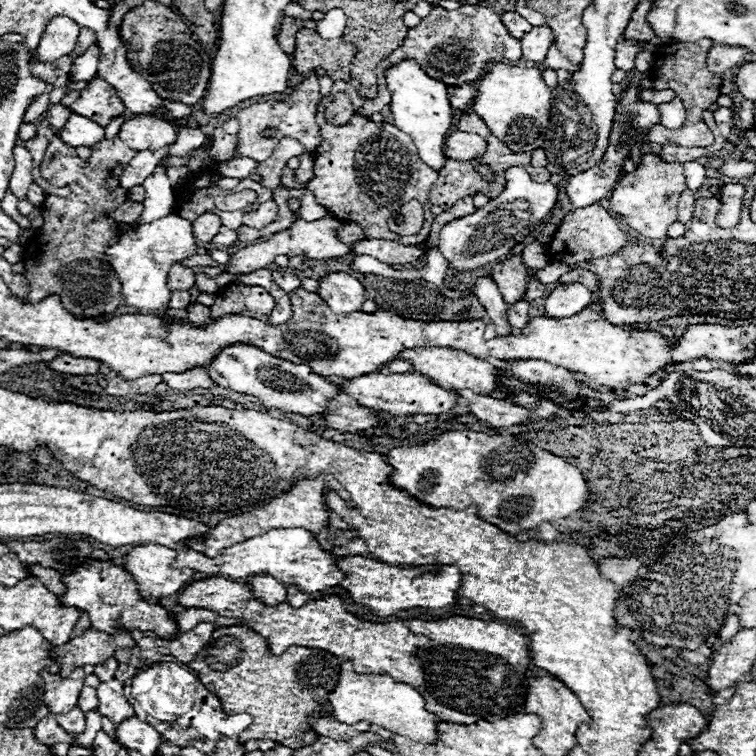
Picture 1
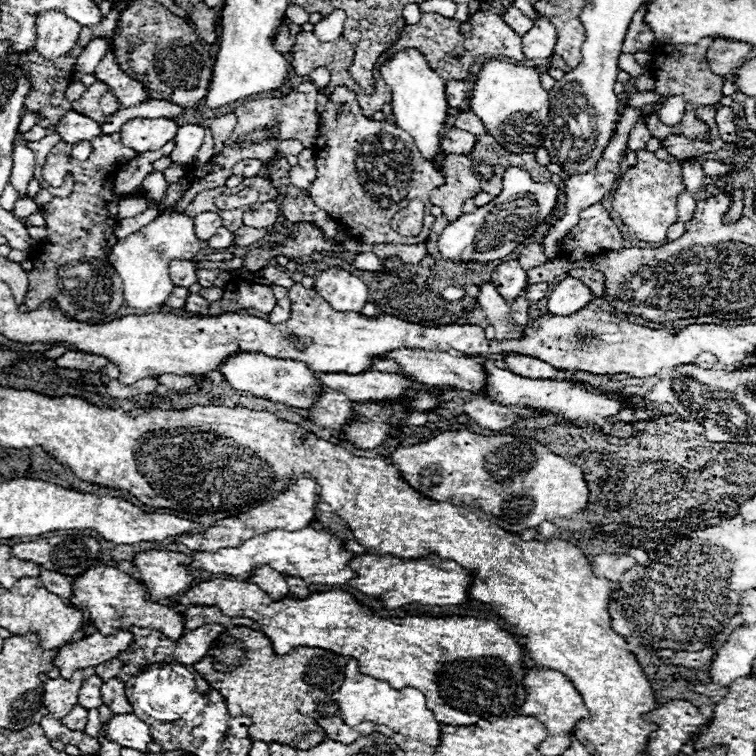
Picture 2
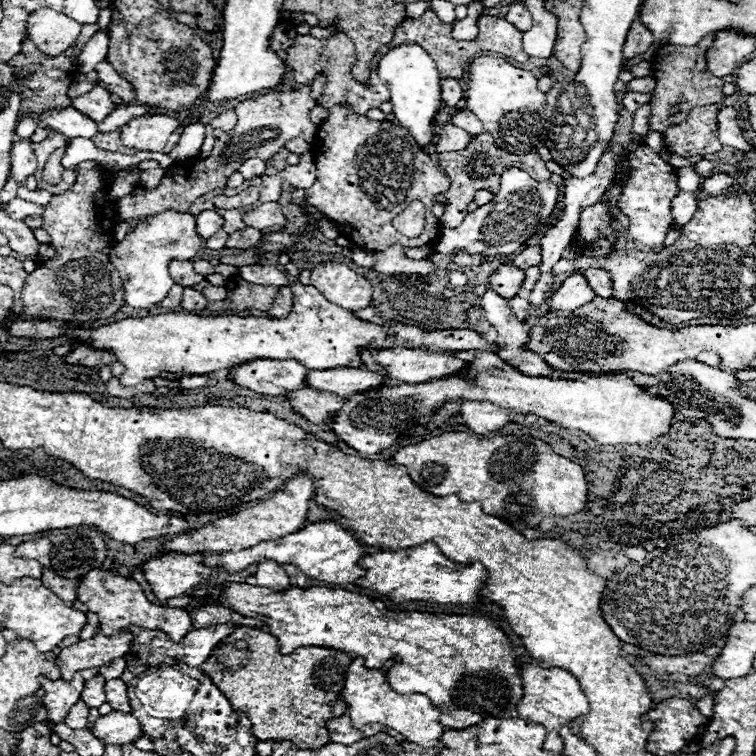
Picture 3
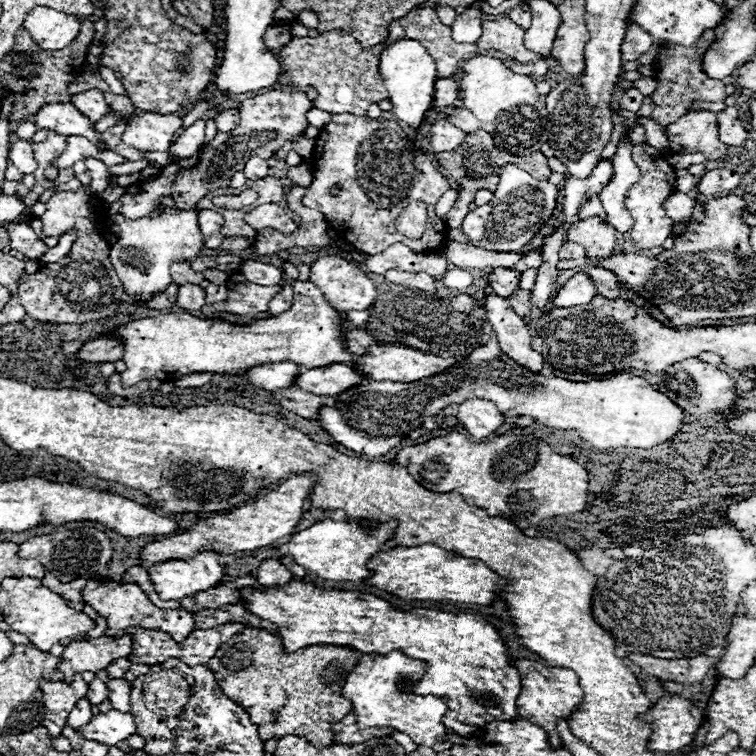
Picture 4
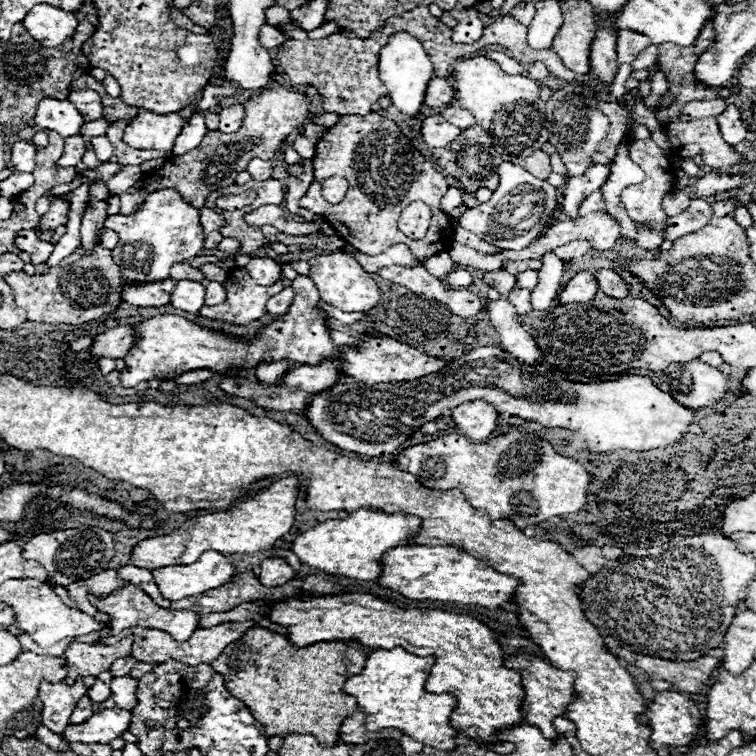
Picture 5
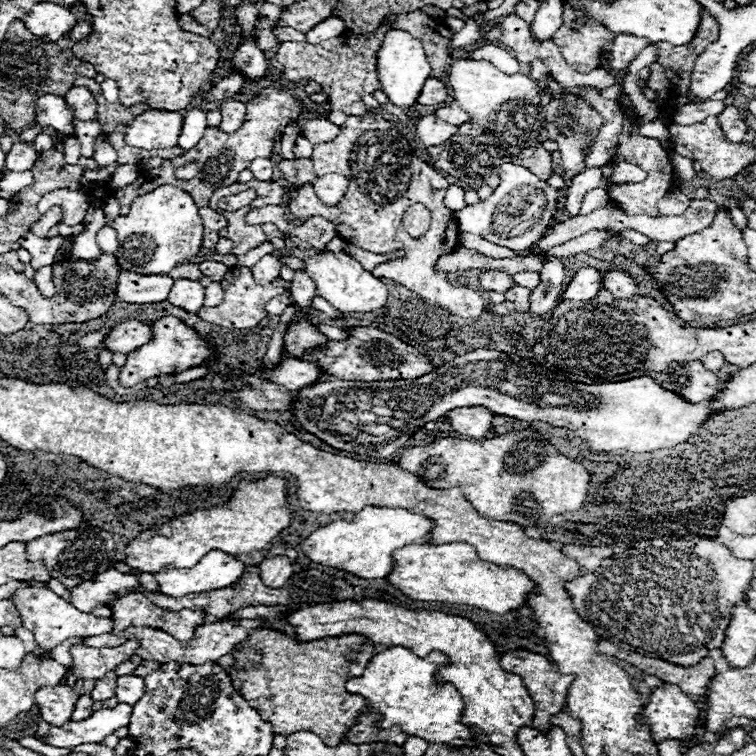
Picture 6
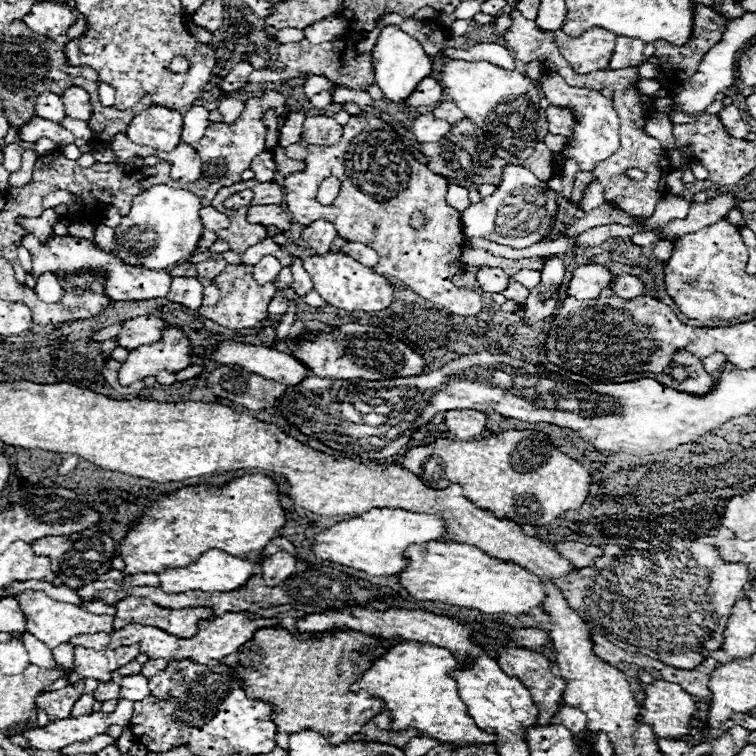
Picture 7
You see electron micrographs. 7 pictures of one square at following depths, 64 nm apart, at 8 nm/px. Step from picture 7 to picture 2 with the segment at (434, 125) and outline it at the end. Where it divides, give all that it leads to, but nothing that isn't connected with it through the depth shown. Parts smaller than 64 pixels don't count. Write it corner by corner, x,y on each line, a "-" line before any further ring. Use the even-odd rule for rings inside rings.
448,128
442,136
442,142
440,142
440,150
444,154
468,154
474,146
478,144
478,136
474,134
468,134
464,130
458,130
458,128

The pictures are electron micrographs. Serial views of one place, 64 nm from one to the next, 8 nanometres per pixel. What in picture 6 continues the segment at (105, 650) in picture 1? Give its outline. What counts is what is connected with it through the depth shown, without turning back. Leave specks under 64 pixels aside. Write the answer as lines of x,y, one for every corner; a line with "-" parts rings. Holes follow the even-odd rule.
126,640
122,646
116,648
90,648
84,644
74,644
70,646
70,656
72,656
72,668
66,678
66,684
74,684
80,678
92,678
92,680
102,680
108,670
114,670
120,662
128,660
134,650
136,650
134,640

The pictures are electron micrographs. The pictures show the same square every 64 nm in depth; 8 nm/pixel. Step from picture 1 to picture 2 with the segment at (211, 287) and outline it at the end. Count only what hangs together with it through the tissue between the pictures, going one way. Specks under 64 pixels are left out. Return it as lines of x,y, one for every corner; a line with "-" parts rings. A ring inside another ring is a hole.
196,270
198,284
200,284
202,288
212,288
218,274
220,274
220,272
214,272
214,270

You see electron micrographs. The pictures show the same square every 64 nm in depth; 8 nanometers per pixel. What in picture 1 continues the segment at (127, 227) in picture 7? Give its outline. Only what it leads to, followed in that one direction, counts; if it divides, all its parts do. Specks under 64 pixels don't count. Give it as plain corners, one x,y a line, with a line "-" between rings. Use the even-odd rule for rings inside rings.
172,212
164,218
142,224
136,230
122,234
114,246
108,246
106,260
116,270
122,282
122,296
126,306
136,308
142,314
158,314
168,320
170,316
166,316
166,308
172,294
166,286
168,268
192,254
196,254
196,238
192,234
192,222

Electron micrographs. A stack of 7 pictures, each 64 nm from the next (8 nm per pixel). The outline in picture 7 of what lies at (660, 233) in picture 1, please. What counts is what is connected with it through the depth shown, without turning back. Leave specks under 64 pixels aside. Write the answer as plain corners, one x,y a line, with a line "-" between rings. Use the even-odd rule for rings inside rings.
616,92
612,96
616,112
620,116
620,150
616,154
612,154
608,160
600,162
600,166
596,166
596,176
600,180
600,184
604,186
604,198
632,214
632,216
652,216
656,204
664,198
666,194
666,176
672,172
670,160
666,156
666,150
660,146
660,142
656,138
650,138
644,132
644,124
646,124
646,114
642,112
642,104
636,104
636,94
634,92
-
626,168
640,168
646,172
644,180
630,180
624,176

